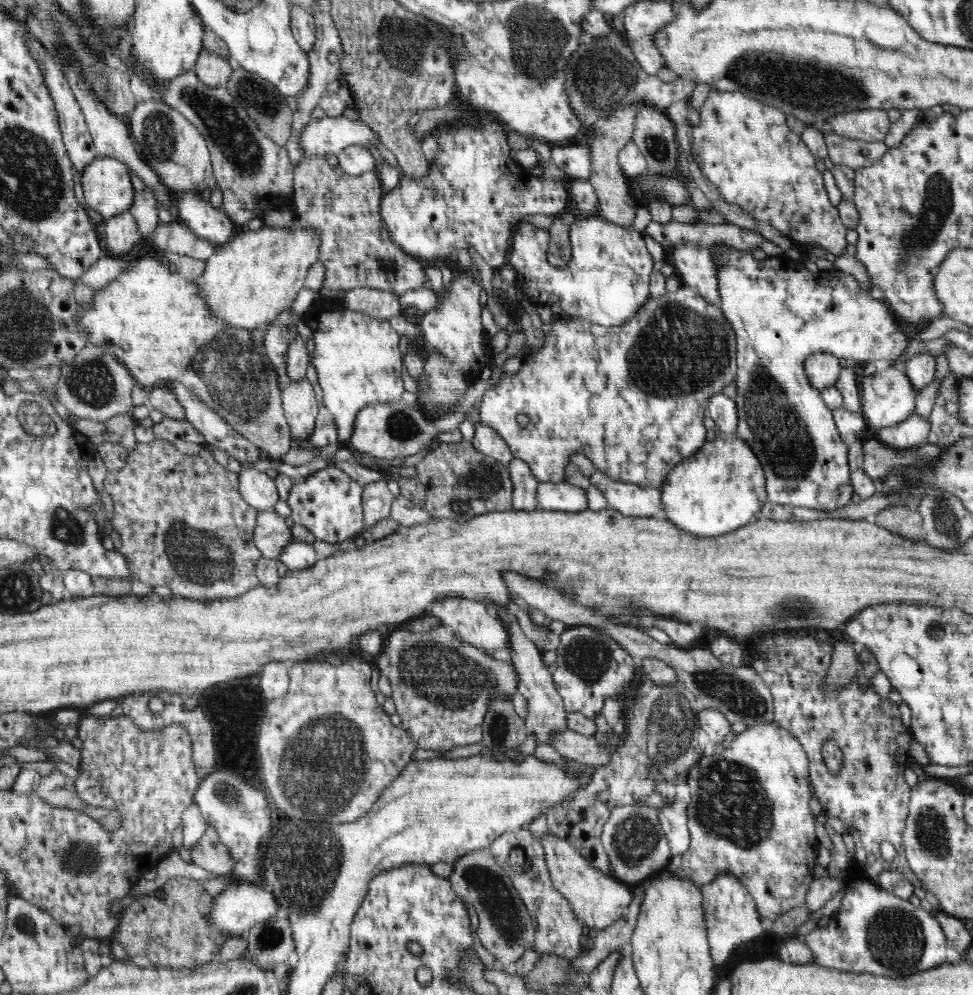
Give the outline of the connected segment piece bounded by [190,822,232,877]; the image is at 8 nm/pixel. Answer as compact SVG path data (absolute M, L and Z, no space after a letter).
M206 823L206 830L202 838L190 852L194 862L208 872L231 877L232 855L228 847L219 839L214 825Z

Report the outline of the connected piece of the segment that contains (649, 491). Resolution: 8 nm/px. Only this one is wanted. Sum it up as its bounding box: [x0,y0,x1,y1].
[591,468,661,517]

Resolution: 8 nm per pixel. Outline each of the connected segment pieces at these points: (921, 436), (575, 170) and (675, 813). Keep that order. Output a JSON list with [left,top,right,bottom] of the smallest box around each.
[[871,412,932,448],[552,146,593,181],[658,796,690,856]]

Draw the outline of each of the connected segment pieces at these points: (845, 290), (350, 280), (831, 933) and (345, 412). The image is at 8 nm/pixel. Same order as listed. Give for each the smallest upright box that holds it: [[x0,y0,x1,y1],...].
[[713,243,914,511],[294,158,428,297],[803,875,947,978],[302,302,404,445]]

